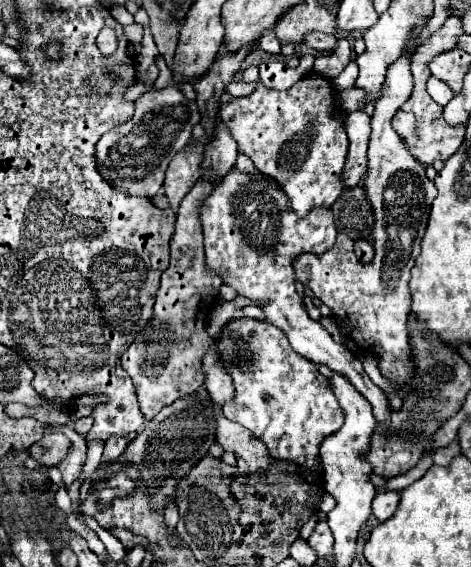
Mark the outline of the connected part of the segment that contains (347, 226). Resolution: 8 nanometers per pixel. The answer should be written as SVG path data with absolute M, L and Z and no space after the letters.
M362 183L344 189L344 193L334 201L330 211L334 215L336 229L344 229L344 233L352 241L368 239L372 243L374 209L366 197L366 189Z

